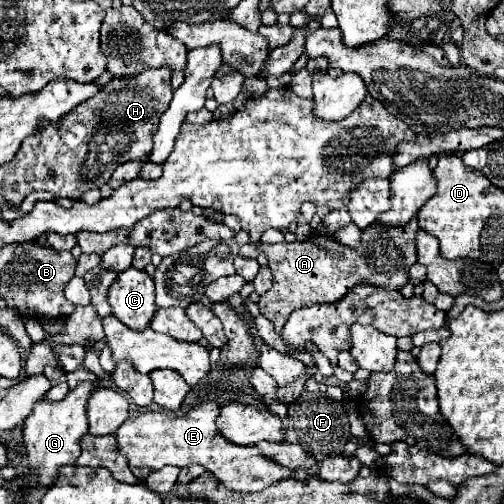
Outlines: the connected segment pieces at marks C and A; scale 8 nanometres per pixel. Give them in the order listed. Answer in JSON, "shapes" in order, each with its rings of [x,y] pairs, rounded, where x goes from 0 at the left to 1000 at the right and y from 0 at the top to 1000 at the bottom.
{"shapes":[[[[252,532],[232,548],[212,579],[212,599],[232,627],[260,655],[292,651],[300,627],[312,615],[308,563],[288,536]]],[[[819,433],[796,452],[756,452],[752,444],[736,444],[720,456],[720,476],[708,492],[688,492],[665,472],[637,464],[581,484],[520,482],[520,498],[534,516],[534,532],[542,536],[542,571],[510,599],[518,623],[538,635],[546,655],[558,663],[581,615],[621,603],[665,601],[700,571],[700,560],[728,560],[756,571],[792,575],[808,556],[815,556],[812,528],[827,520],[827,460],[831,448]]]]}

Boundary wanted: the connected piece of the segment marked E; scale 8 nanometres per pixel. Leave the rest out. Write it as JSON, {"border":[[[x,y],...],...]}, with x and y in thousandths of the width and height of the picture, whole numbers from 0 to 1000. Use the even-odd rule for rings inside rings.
{"border":[[[427,794],[383,806],[367,825],[335,829],[327,817],[284,817],[276,825],[252,829],[228,857],[232,897],[244,901],[256,925],[292,925],[315,933],[327,921],[375,925],[403,921],[431,952],[462,976],[514,976],[562,948],[573,948],[581,933],[562,929],[530,913],[510,889],[486,889],[450,877],[427,849],[427,829],[435,821],[435,802]]]}

